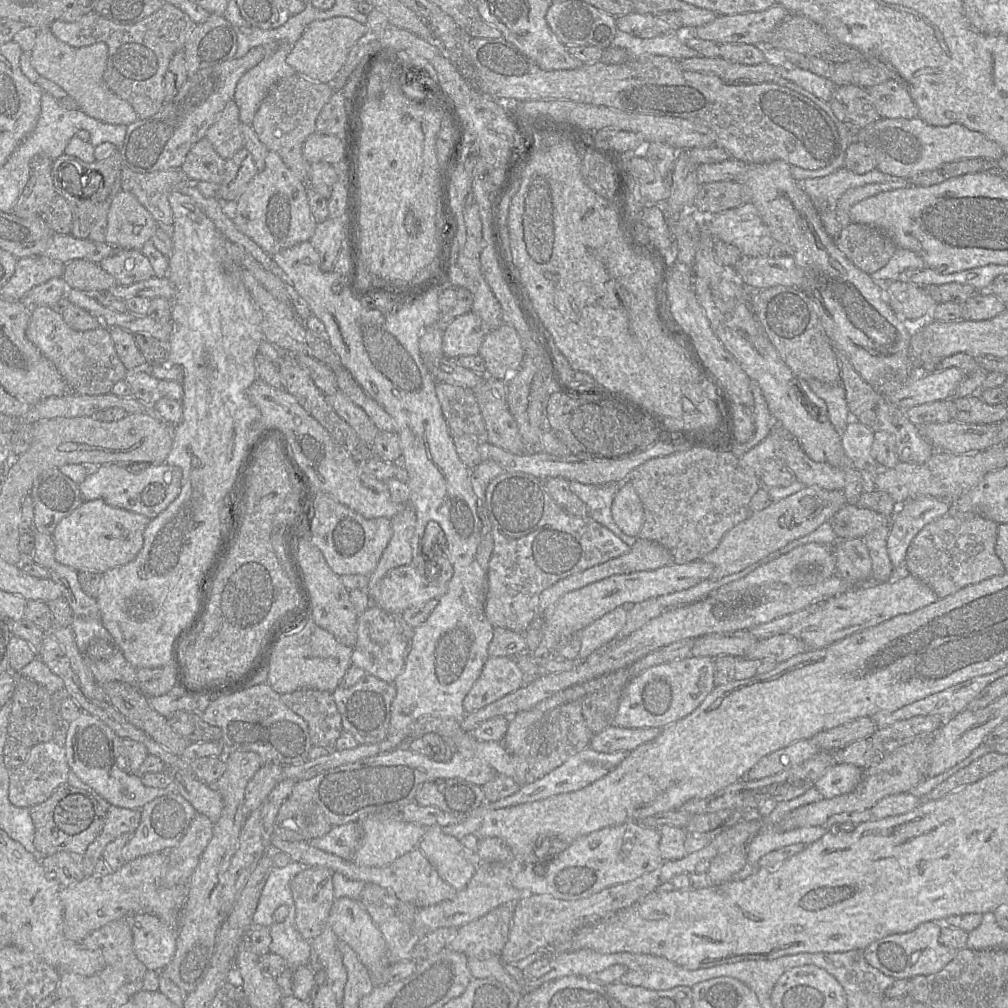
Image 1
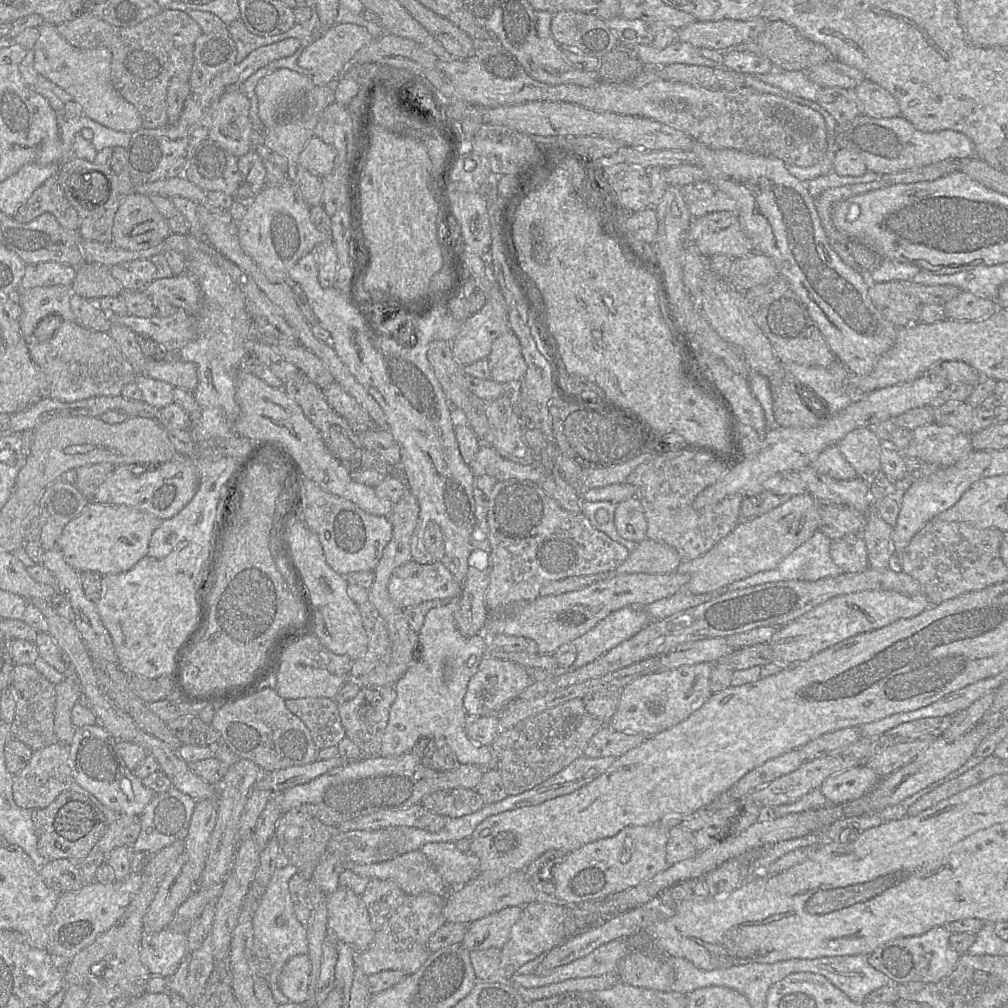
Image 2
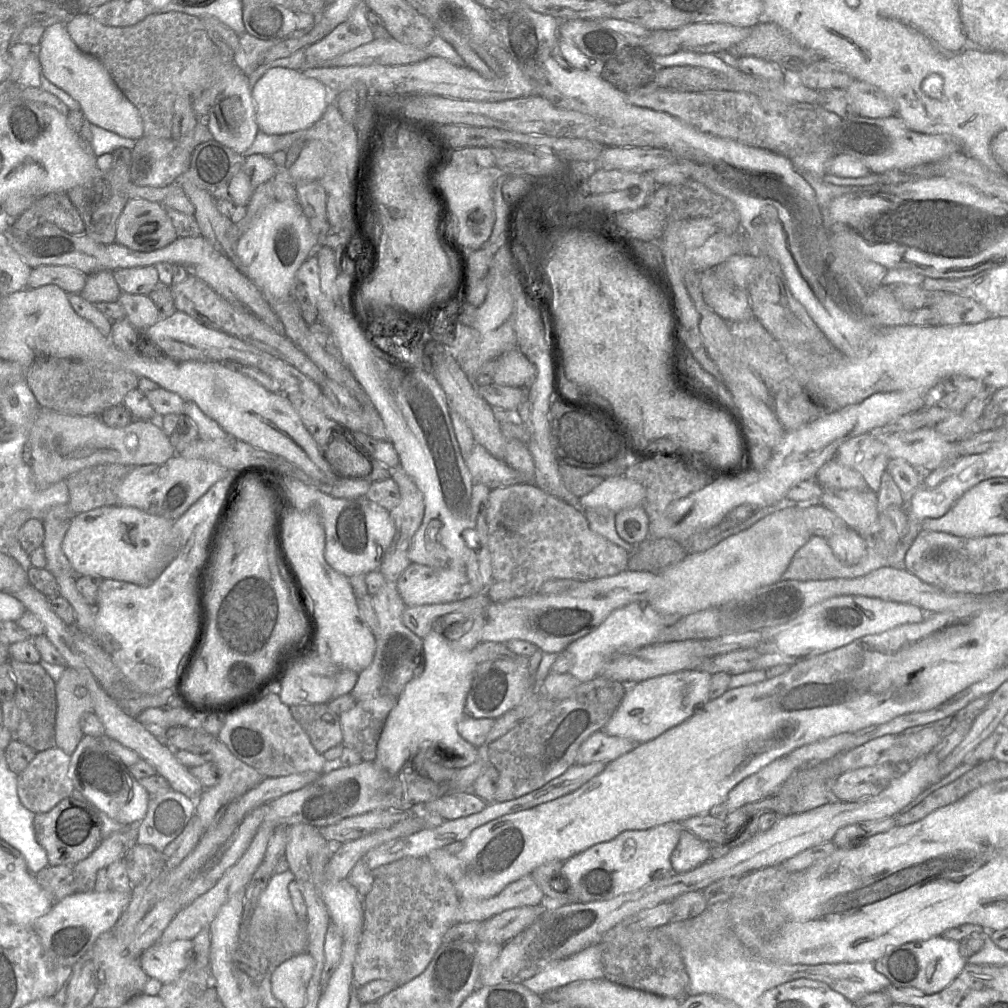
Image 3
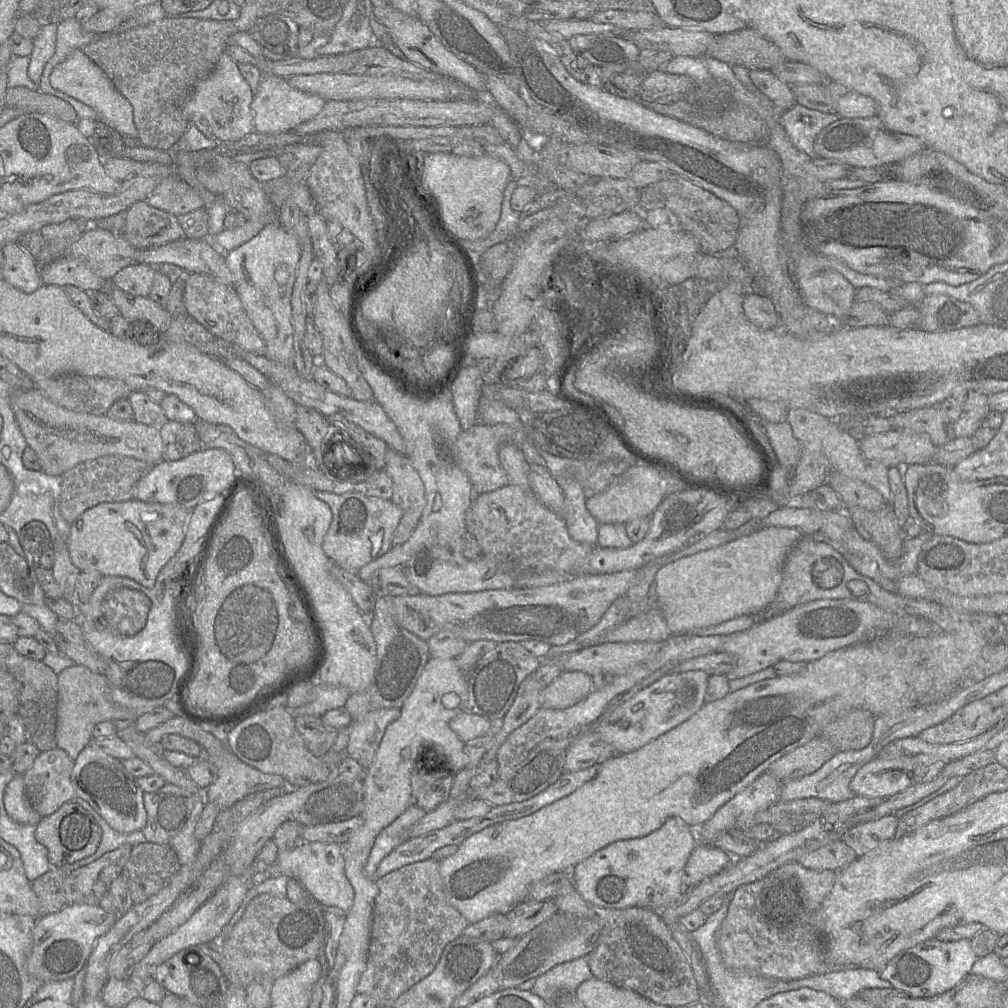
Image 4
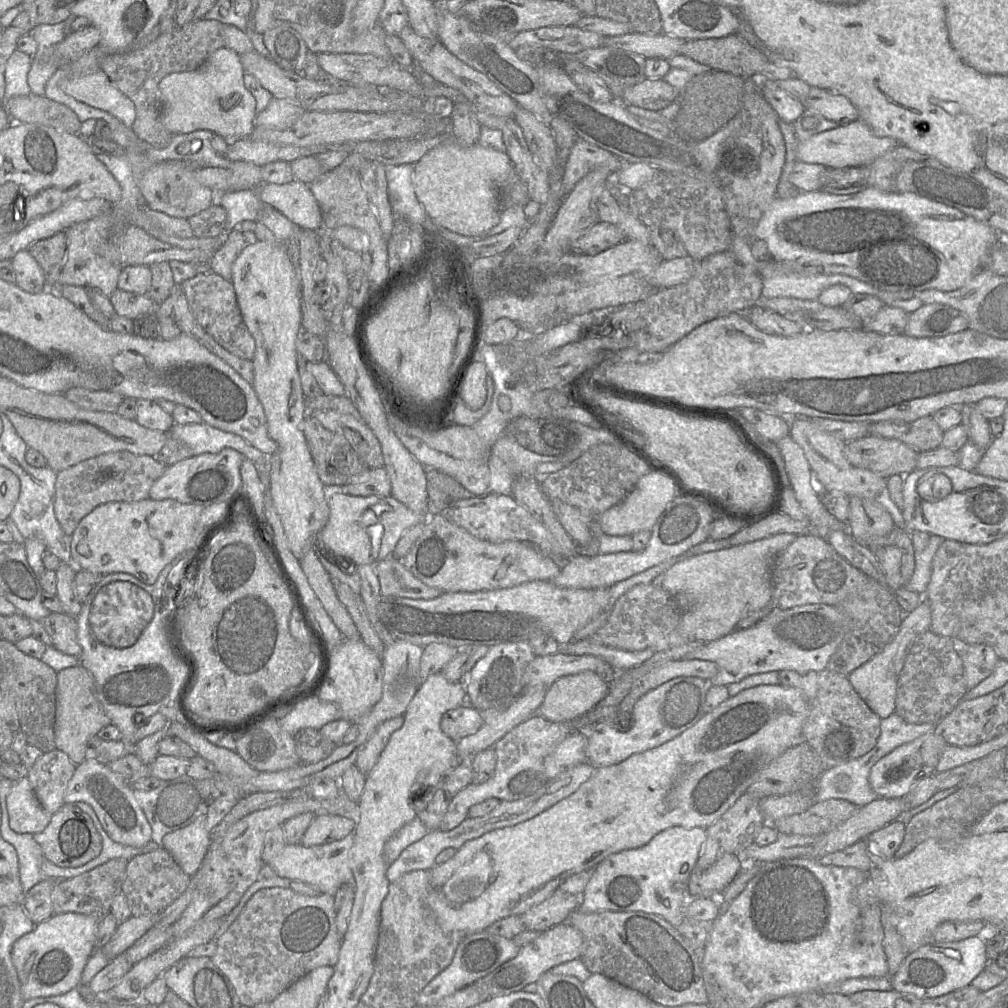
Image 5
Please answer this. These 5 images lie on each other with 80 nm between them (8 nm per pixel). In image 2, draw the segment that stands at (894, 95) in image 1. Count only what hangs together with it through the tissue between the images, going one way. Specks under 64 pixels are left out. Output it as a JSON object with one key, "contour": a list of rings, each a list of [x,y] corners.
{"contour":[[[864,80],[854,90],[861,115],[873,118],[893,118],[901,115],[896,98],[880,85]]]}

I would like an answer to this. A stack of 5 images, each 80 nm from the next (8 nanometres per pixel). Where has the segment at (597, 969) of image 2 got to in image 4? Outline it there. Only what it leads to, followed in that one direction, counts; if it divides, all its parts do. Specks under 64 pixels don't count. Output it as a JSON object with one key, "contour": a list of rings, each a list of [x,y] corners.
{"contour":[[[582,956],[575,960],[558,964],[537,977],[532,992],[547,1003],[557,992],[561,990],[575,991],[582,982],[592,977],[587,957]]]}

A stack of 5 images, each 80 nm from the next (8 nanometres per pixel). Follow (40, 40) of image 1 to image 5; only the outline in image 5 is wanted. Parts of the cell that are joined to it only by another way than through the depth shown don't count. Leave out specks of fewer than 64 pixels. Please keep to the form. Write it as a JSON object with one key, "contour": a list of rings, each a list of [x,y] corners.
{"contour":[[[101,69],[90,74],[65,77],[59,81],[59,88],[77,101],[104,110],[126,127],[132,127],[136,117],[133,101]]]}

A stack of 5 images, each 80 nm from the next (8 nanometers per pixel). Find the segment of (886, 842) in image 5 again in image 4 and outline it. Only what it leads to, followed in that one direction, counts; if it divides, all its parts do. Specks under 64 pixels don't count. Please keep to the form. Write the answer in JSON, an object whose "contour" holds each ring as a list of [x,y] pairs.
{"contour":[[[895,814],[879,820],[858,824],[845,832],[842,841],[856,854],[863,856],[875,849],[880,843],[895,838],[899,818]]]}

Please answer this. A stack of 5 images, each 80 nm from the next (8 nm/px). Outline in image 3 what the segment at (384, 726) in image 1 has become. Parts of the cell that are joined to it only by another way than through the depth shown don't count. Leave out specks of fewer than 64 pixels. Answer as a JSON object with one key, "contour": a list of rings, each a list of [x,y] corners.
{"contour":[[[390,696],[362,700],[341,713],[343,746],[356,751],[362,761],[374,761],[385,721],[396,700]]]}

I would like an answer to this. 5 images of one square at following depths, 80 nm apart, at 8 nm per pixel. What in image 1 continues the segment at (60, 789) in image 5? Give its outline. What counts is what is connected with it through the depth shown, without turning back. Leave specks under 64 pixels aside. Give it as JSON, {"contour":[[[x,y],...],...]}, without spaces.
{"contour":[[[51,740],[31,747],[27,760],[21,766],[9,771],[10,803],[20,808],[31,808],[47,800],[60,785],[67,783],[70,768],[66,761],[64,746]]]}

